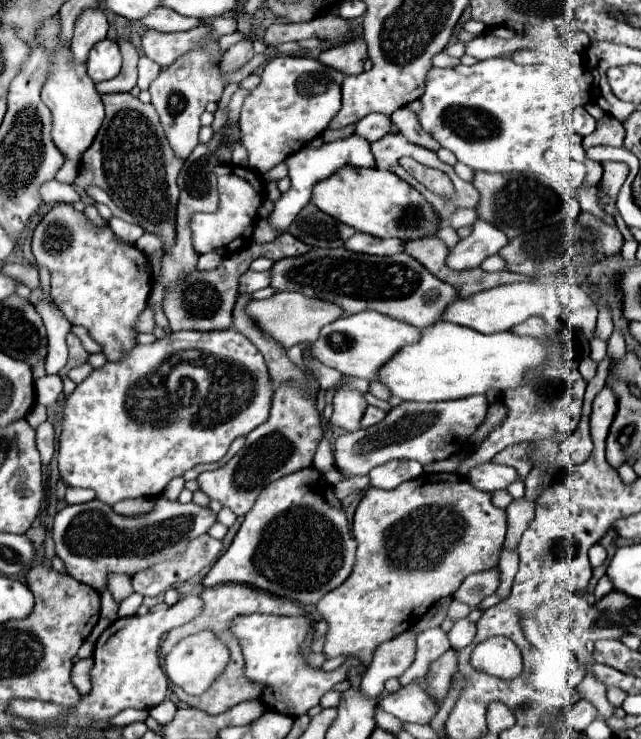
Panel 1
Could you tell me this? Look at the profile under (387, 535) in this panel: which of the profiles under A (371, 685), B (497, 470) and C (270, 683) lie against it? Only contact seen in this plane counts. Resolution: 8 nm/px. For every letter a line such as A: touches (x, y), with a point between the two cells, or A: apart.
A: touches (383, 643)
B: touches (475, 487)
C: touches (358, 659)

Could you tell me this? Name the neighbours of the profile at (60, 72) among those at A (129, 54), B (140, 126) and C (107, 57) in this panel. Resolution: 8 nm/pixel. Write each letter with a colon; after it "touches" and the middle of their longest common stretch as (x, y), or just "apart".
A: touches (96, 89)
B: touches (98, 128)
C: touches (89, 75)

